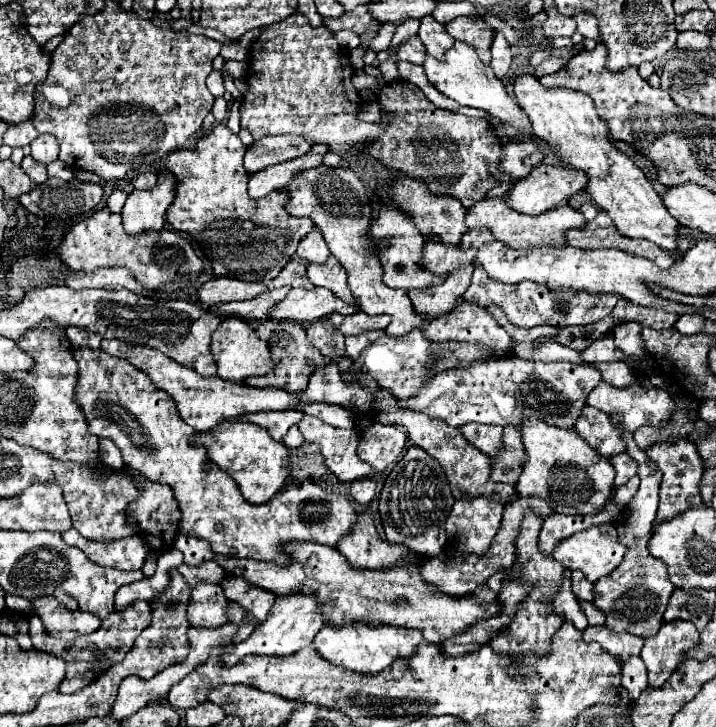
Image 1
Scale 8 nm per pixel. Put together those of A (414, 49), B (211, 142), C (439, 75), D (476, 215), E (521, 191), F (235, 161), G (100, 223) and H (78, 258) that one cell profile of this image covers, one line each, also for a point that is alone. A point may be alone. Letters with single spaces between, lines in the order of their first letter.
A
B F
C
D
E
G H

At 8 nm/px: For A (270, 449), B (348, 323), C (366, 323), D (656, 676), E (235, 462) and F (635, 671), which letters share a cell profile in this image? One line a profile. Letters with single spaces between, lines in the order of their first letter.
A E
B C
D
F

